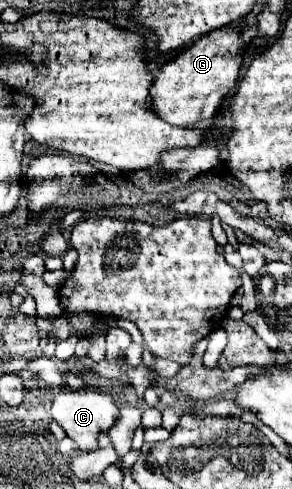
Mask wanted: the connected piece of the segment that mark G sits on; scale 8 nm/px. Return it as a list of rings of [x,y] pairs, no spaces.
[[[216,29],[182,49],[154,73],[154,81],[150,85],[152,111],[164,121],[182,127],[190,127],[196,121],[214,117],[222,99],[238,79],[242,51],[244,43],[234,29]]]

